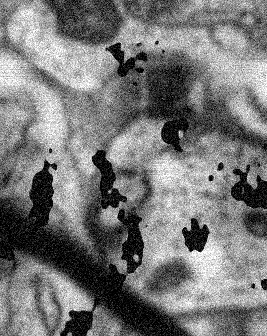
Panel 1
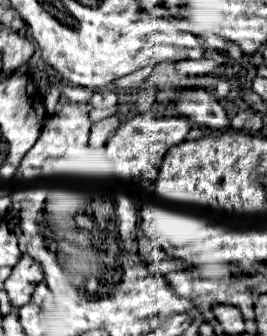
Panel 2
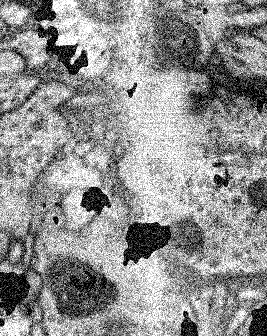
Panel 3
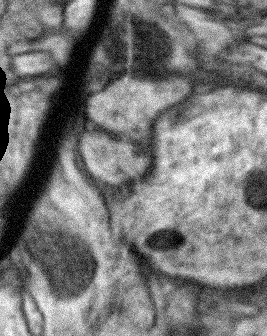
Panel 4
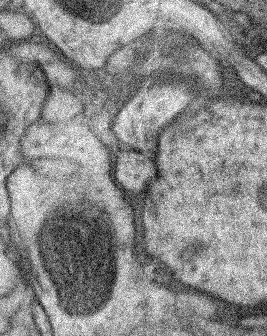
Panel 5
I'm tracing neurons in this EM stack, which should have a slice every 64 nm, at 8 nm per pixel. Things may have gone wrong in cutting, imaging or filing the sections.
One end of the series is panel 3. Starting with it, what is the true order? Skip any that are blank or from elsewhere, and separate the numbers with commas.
3, 4, 1, 5, 2

